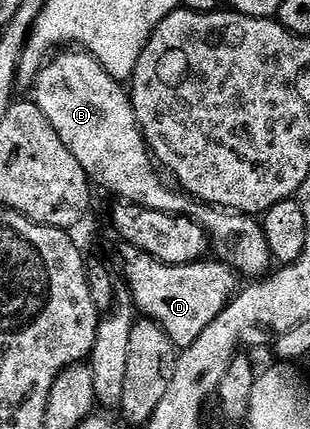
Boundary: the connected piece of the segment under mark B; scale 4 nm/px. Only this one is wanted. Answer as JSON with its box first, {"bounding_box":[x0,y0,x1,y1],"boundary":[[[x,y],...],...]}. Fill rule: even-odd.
{"bounding_box":[30,49,274,277],"boundary":[[[64,49],[53,54],[37,73],[30,91],[38,109],[46,113],[46,121],[54,125],[54,133],[58,133],[62,145],[74,153],[78,165],[86,169],[93,184],[101,183],[123,202],[190,217],[207,231],[211,254],[232,268],[237,276],[260,277],[273,266],[274,260],[266,245],[263,226],[253,216],[229,211],[227,207],[201,203],[175,186],[167,187],[160,180],[159,173],[152,168],[153,152],[149,151],[136,123],[131,94],[125,84],[102,69],[94,56],[83,49]]]}

